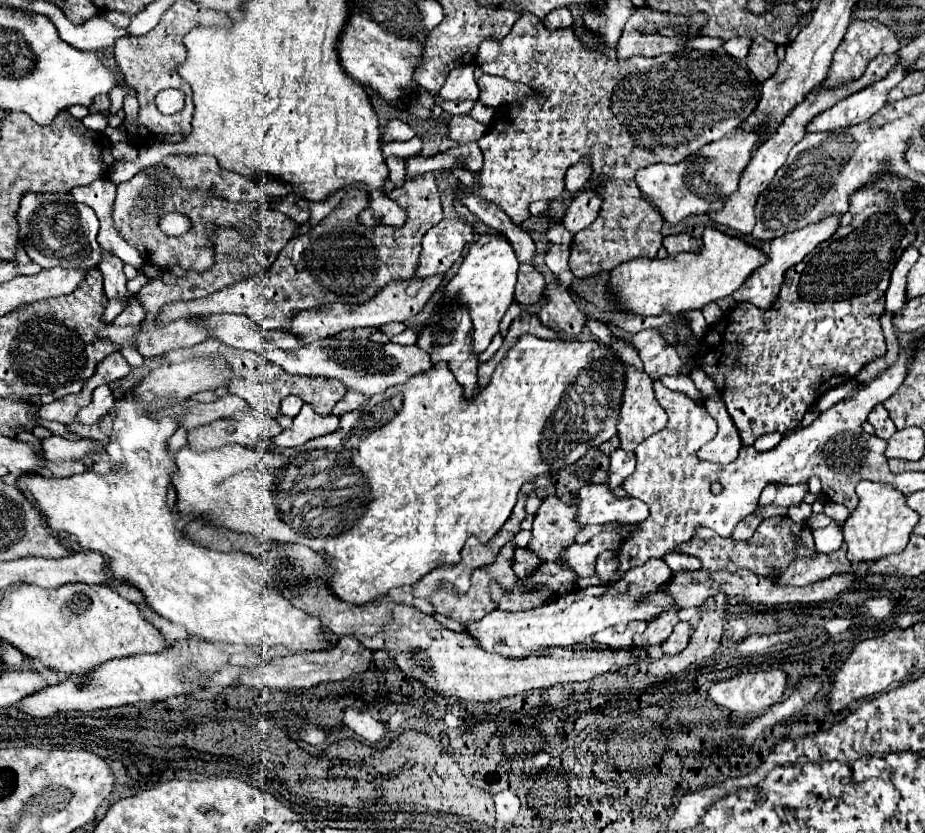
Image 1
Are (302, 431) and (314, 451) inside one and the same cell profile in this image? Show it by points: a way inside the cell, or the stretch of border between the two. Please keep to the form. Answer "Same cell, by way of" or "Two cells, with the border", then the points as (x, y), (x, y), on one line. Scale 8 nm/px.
Two cells, with the border (270, 448), (297, 448), (310, 440), (336, 432), (339, 426), (339, 417)

